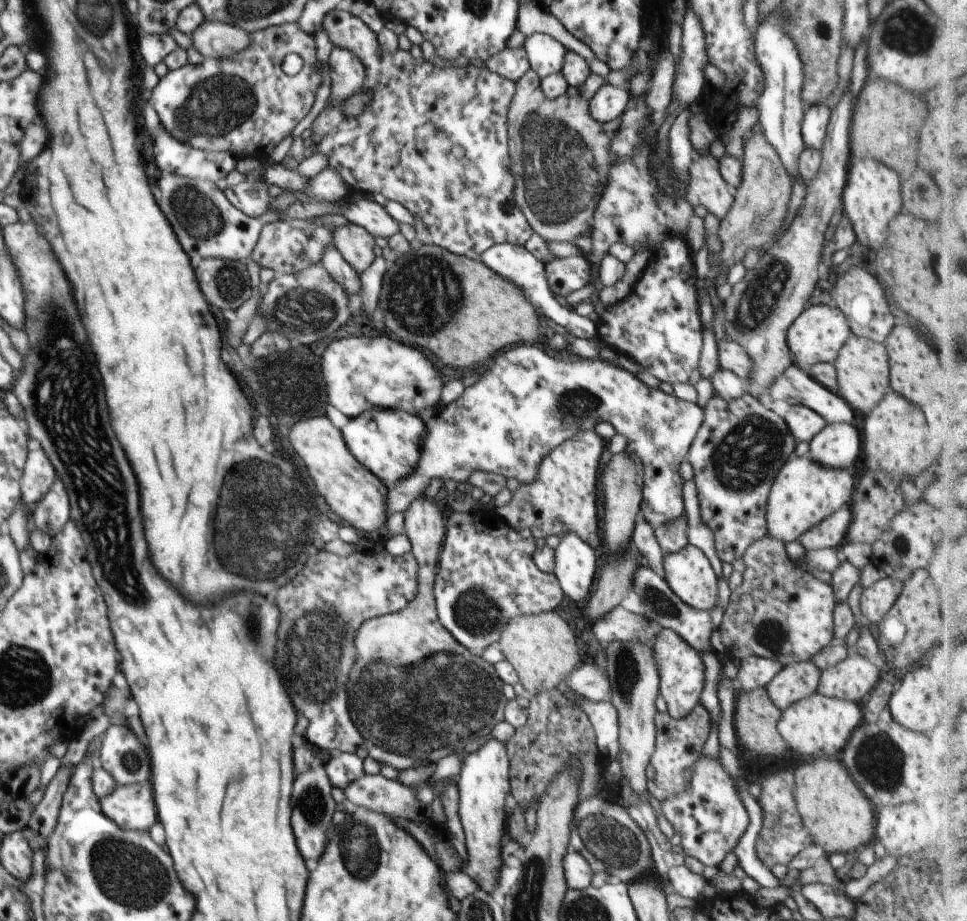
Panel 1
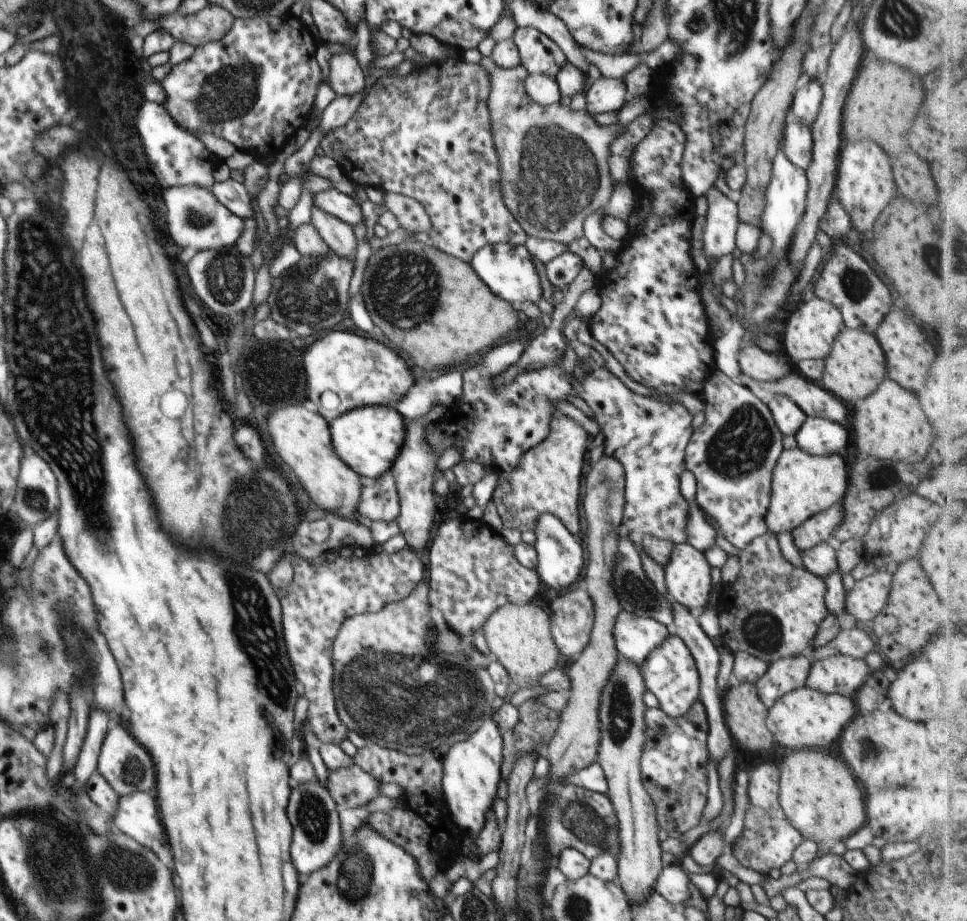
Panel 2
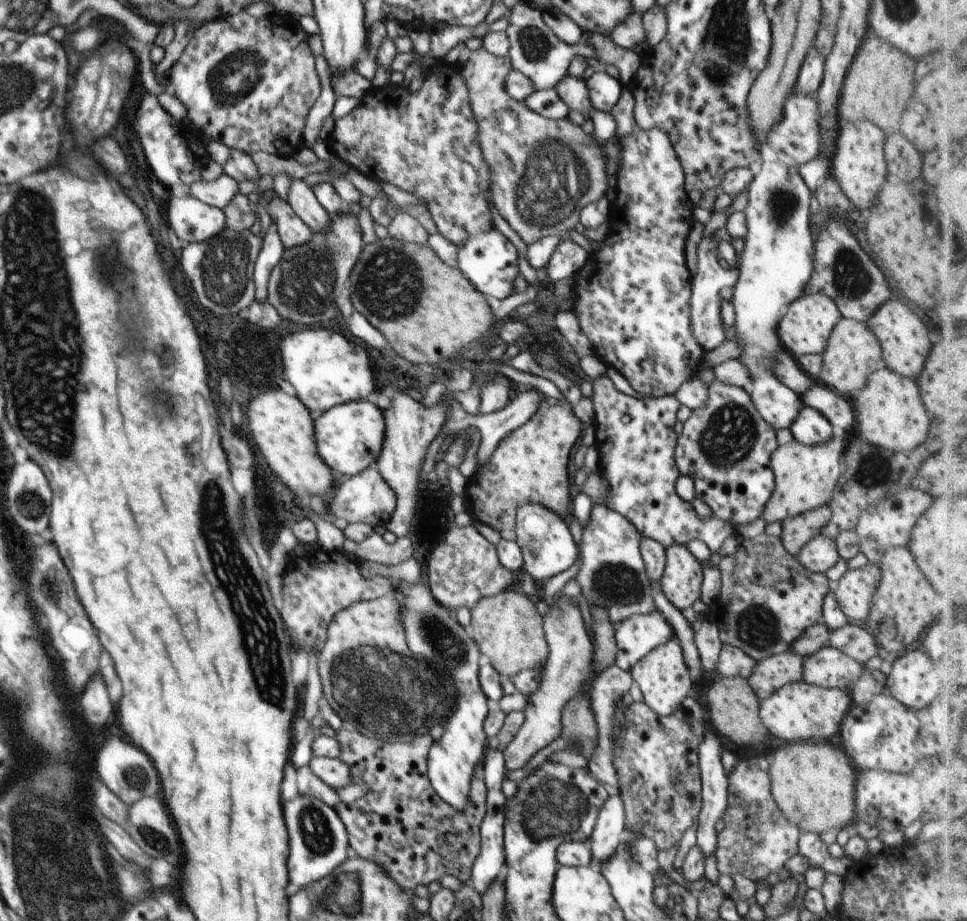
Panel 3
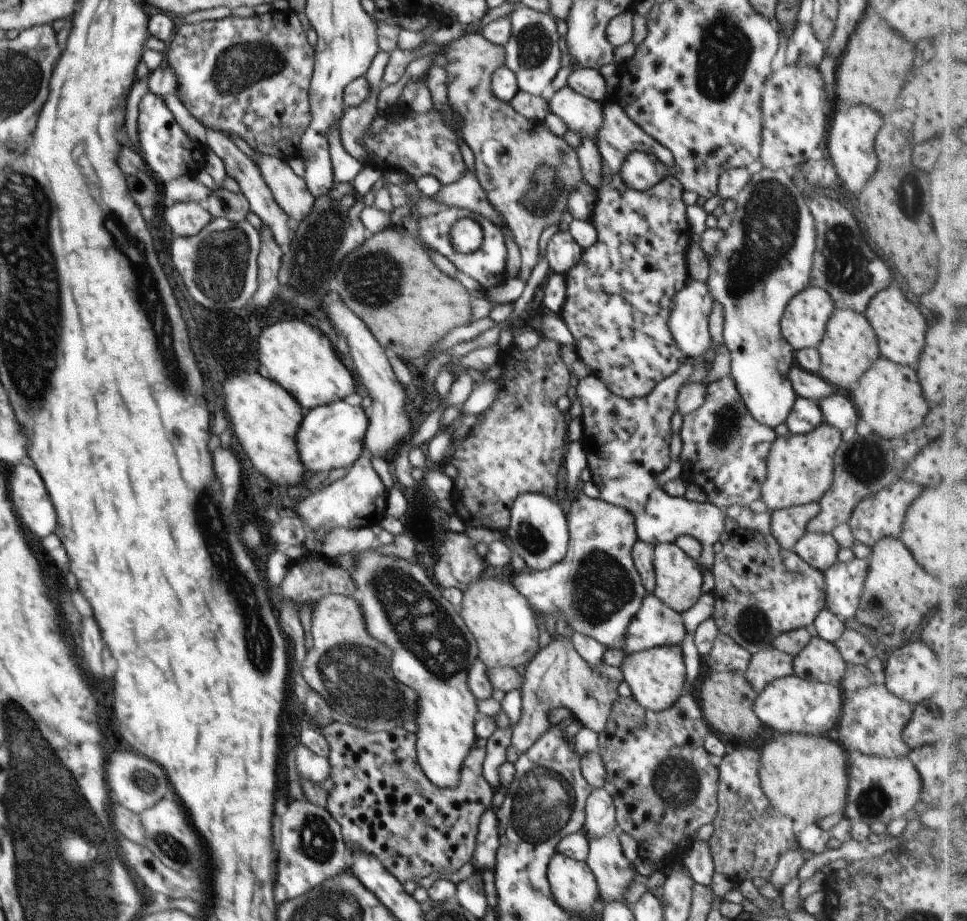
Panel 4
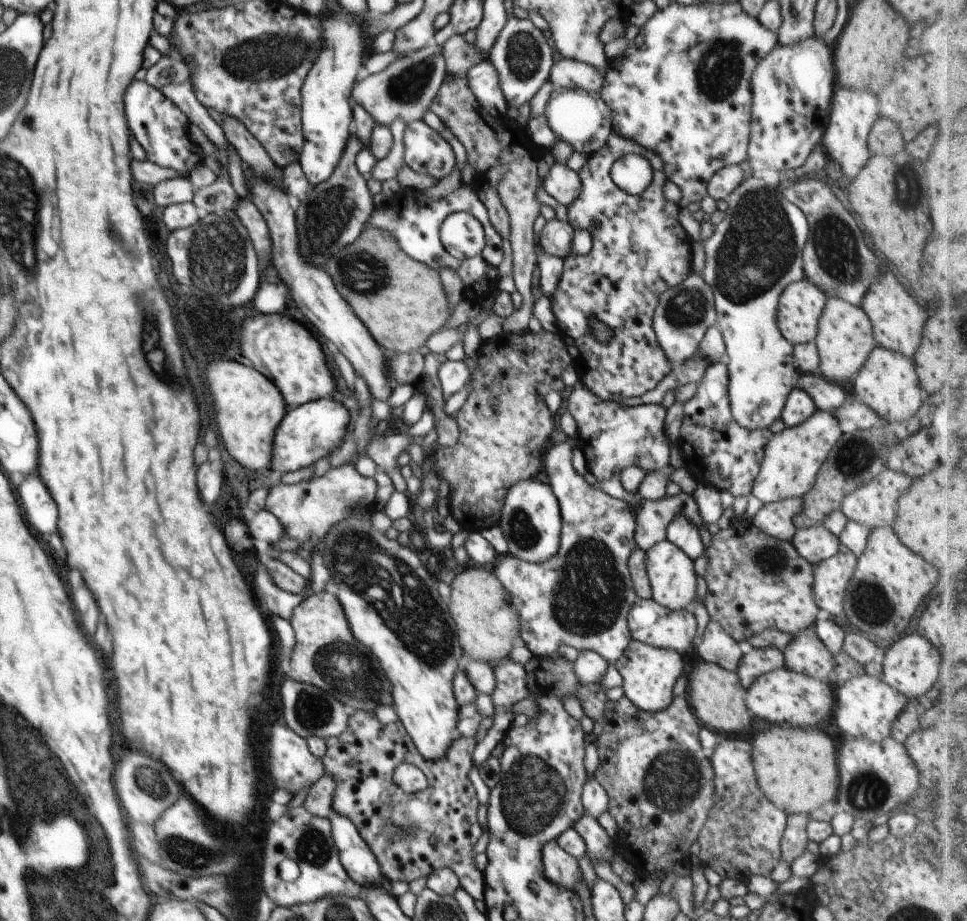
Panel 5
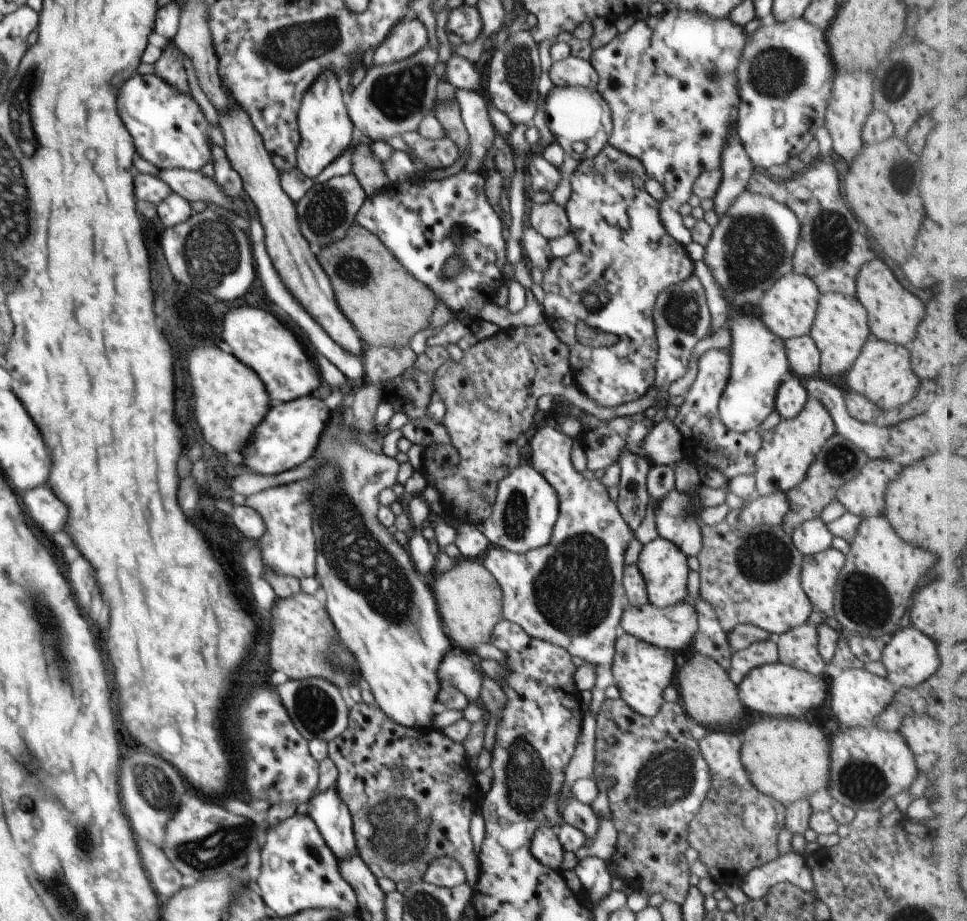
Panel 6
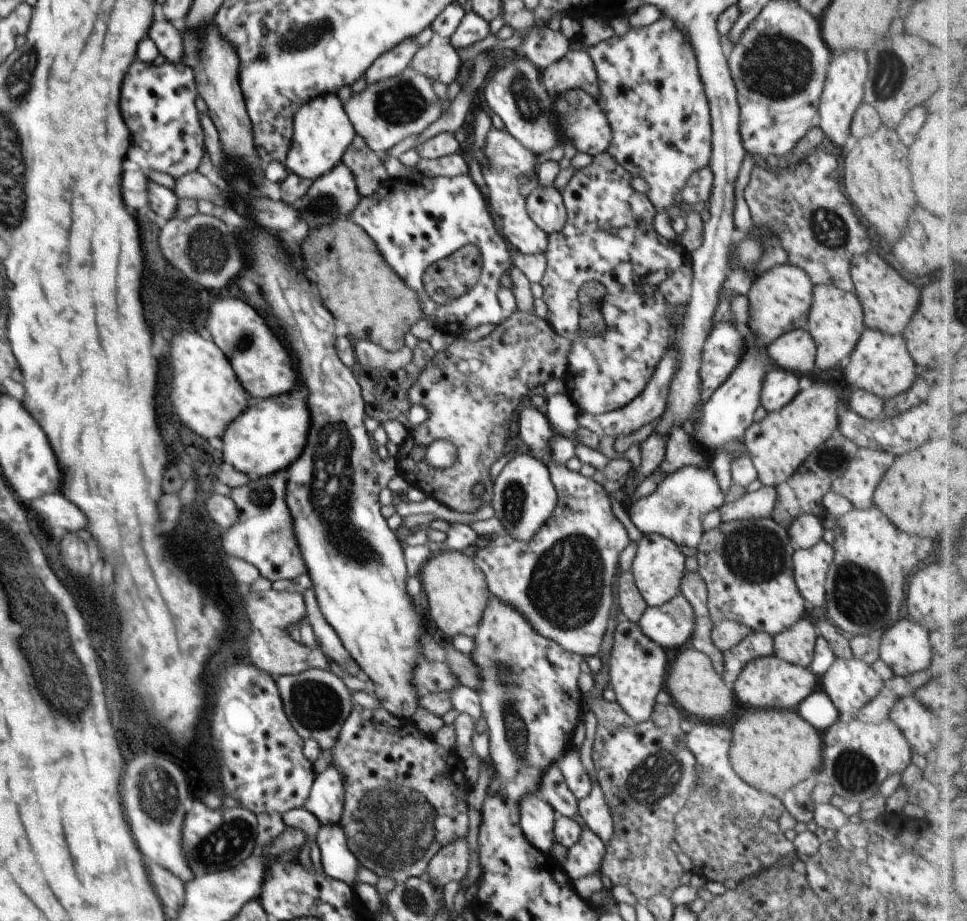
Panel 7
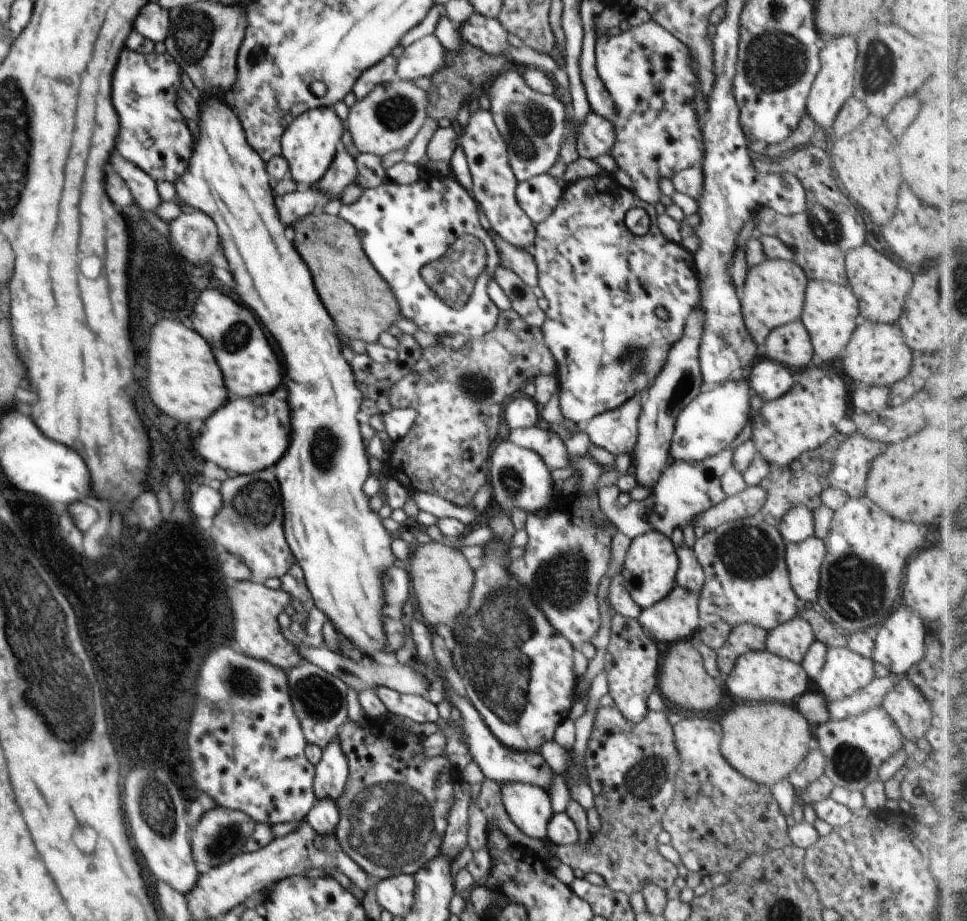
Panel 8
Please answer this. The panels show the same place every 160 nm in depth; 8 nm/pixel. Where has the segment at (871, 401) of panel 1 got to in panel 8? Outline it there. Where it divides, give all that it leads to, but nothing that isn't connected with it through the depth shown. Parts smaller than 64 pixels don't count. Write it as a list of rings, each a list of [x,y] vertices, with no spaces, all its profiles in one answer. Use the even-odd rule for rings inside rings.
[[[809,279],[800,320],[806,327],[813,346],[814,356],[811,360],[811,366],[820,367],[825,362],[841,357],[856,330],[859,318],[859,302],[849,286]]]

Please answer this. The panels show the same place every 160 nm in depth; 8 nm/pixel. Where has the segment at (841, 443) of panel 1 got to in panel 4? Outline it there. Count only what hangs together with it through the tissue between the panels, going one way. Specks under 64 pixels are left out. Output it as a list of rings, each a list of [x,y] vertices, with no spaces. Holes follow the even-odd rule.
[[[797,397],[786,419],[788,432],[795,435],[805,435],[818,428],[823,422],[823,414],[818,402],[804,397]]]

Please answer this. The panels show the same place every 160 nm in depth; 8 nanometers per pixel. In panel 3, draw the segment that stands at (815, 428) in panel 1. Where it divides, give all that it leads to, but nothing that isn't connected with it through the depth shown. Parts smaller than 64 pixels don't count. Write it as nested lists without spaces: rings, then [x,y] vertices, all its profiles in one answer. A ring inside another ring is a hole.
[[[763,161],[760,172],[754,176],[752,182],[747,186],[746,194],[748,204],[744,210],[747,222],[747,235],[744,238],[745,246],[741,254],[738,254],[736,268],[739,270],[738,282],[733,287],[734,296],[731,299],[735,308],[736,336],[743,342],[743,354],[738,360],[746,366],[752,375],[751,396],[754,406],[758,409],[760,416],[772,428],[786,430],[790,428],[801,408],[804,406],[800,395],[783,385],[771,371],[773,354],[782,348],[782,343],[777,335],[777,328],[782,318],[787,314],[789,306],[800,297],[802,288],[810,280],[813,271],[813,256],[815,243],[812,242],[810,232],[810,206],[811,191],[797,167],[786,166],[783,162]]]

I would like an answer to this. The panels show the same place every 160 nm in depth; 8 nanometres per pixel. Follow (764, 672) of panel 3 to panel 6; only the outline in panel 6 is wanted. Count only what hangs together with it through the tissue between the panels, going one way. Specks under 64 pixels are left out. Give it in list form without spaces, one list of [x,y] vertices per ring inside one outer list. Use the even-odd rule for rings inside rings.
[[[771,638],[734,652],[728,674],[732,682],[738,686],[753,669],[778,662],[780,660],[777,643]]]

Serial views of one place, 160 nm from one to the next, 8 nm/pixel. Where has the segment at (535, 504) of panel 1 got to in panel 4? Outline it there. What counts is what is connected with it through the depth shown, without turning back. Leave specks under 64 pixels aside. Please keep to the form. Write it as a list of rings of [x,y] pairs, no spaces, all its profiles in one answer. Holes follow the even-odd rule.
[[[541,336],[541,339],[533,349],[523,351],[516,349],[514,344],[511,344],[507,349],[500,348],[500,357],[498,363],[503,369],[501,377],[496,380],[498,383],[498,392],[496,398],[491,400],[491,406],[488,407],[484,412],[481,412],[470,422],[471,434],[465,439],[456,442],[455,452],[452,459],[452,464],[458,469],[458,475],[453,481],[454,491],[451,494],[451,505],[453,506],[453,512],[462,520],[462,522],[469,528],[472,527],[486,527],[492,530],[506,530],[510,524],[512,504],[524,493],[540,493],[548,498],[555,499],[556,492],[558,492],[558,472],[563,466],[563,460],[565,456],[564,442],[566,442],[566,434],[568,433],[569,418],[564,411],[560,411],[556,402],[558,398],[566,395],[568,388],[570,388],[572,379],[572,371],[564,364],[561,355],[561,344],[555,340],[547,339]]]

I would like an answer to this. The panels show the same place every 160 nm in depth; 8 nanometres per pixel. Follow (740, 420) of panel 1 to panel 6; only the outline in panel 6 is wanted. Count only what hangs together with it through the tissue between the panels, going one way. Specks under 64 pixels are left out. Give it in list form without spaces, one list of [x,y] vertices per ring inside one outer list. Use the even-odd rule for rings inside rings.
[[[711,349],[698,359],[696,380],[686,392],[684,402],[678,407],[673,423],[692,446],[702,446],[702,464],[720,471],[730,482],[738,475],[755,473],[755,458],[762,448],[762,432],[735,433],[729,431],[719,417],[719,400],[726,388],[731,367],[731,354],[727,349]]]

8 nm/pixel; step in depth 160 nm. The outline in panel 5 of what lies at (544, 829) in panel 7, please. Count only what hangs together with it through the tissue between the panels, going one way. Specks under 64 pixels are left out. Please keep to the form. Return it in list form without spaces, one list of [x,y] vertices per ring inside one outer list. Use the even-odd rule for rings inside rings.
[[[556,840],[544,845],[542,856],[543,873],[549,882],[576,892],[576,886],[584,880],[578,859],[562,850]]]

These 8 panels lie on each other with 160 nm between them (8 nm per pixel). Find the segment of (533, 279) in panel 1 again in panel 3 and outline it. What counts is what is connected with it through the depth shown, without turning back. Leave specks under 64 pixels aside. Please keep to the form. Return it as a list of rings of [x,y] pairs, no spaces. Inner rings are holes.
[[[492,229],[487,233],[481,233],[476,237],[470,237],[459,248],[459,269],[464,276],[486,296],[494,296],[498,300],[504,300],[516,293],[514,281],[518,278],[518,250],[514,244],[498,231]]]

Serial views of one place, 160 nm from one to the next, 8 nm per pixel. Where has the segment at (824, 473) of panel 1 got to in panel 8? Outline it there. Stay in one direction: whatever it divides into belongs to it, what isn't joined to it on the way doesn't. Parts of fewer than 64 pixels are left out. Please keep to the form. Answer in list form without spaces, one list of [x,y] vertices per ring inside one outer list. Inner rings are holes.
[[[808,366],[806,372],[798,374],[793,387],[780,398],[764,402],[764,406],[755,413],[752,420],[752,442],[760,456],[772,467],[786,468],[794,462],[803,452],[813,451],[828,442],[836,433],[836,424],[846,416],[846,384],[833,370],[826,367]]]

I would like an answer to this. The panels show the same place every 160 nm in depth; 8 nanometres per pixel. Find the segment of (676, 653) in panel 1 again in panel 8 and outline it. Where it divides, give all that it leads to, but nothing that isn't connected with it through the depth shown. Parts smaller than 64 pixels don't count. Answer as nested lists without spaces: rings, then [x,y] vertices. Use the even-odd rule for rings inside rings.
[[[614,612],[611,618],[610,642],[605,654],[605,669],[609,694],[620,712],[631,722],[638,723],[648,714],[646,701],[659,684],[658,648],[654,639],[646,634],[639,620]]]

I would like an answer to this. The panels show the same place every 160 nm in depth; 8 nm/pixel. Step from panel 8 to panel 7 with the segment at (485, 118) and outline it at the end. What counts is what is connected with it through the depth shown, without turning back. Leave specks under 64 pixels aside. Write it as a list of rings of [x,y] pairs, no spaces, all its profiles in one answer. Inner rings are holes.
[[[491,128],[485,139],[483,153],[487,156],[487,166],[481,171],[488,186],[486,201],[494,214],[502,222],[502,232],[505,240],[509,240],[516,250],[525,255],[542,254],[547,249],[548,235],[536,226],[530,218],[525,203],[525,198],[520,195],[518,176],[525,174],[531,179],[536,173],[536,160],[538,155],[533,150],[528,150],[523,144],[515,139],[510,133]]]

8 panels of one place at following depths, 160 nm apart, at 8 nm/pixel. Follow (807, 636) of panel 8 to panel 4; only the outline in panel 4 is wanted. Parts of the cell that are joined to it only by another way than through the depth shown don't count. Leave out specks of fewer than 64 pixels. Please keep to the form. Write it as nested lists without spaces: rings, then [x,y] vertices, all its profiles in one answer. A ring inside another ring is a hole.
[[[812,637],[806,648],[793,657],[796,676],[837,685],[844,678],[846,663],[835,644],[820,637]]]

